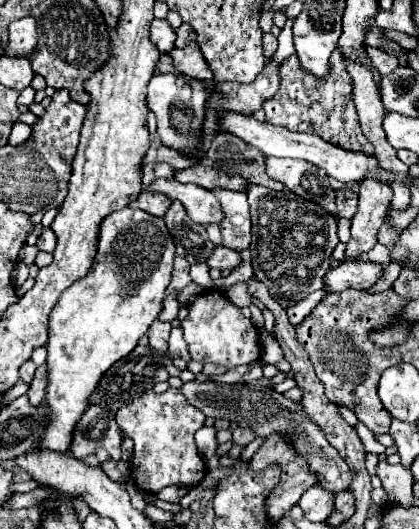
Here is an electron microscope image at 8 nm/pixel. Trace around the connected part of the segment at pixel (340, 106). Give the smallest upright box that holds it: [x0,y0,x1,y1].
[263,49,373,153]

